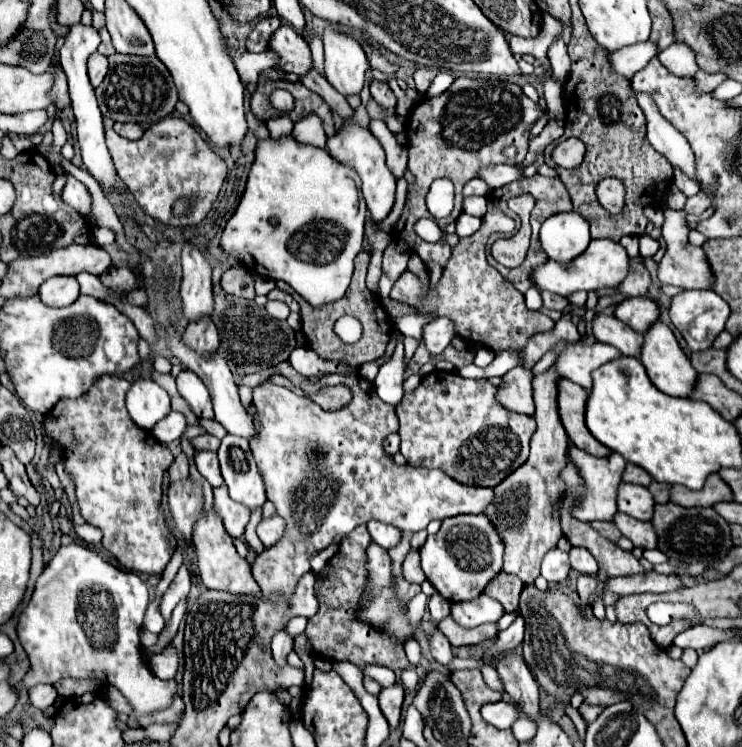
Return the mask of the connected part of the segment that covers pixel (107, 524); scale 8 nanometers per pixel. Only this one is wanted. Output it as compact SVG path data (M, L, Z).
M101 376L93 382L93 386L79 398L63 398L55 404L55 408L45 416L45 432L47 438L61 448L65 456L65 472L73 478L77 490L79 512L87 524L97 526L103 532L101 544L125 566L127 570L159 574L171 560L175 552L175 540L165 526L163 512L159 510L159 502L163 496L161 484L163 474L173 462L173 454L167 446L157 442L157 438L133 424L125 408L125 392L131 386L129 380L117 376Z

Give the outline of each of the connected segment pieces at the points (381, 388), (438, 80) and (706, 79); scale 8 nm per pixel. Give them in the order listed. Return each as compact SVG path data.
M397 336L397 346L387 364L379 368L377 374L377 396L387 402L397 406L399 400L403 398L403 380L405 380L405 360L403 360L403 336Z
M439 72L439 74L435 76L435 80L431 82L429 90L425 92L425 96L427 96L427 98L429 98L429 96L441 96L441 94L453 84L453 80L455 80L455 76L453 76L451 72Z
M699 70L699 72L695 74L695 90L697 90L699 94L703 94L703 92L707 94L707 92L715 90L723 80L725 80L725 76L721 76L721 74L707 74L707 72Z

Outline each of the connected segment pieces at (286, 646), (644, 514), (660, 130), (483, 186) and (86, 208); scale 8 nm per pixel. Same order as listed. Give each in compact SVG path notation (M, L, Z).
M277 632L275 636L273 636L273 660L275 660L275 664L279 666L279 668L283 668L283 666L287 666L287 654L289 652L293 652L293 640L291 640L291 636L287 636L285 632Z
M625 482L619 484L619 492L617 492L619 512L629 514L637 520L651 520L653 506L655 506L655 502L645 486L625 484Z
M635 92L635 98L647 118L647 140L673 166L679 166L689 178L695 178L695 156L683 136L659 114L655 102L645 92Z
M473 178L473 180L469 180L469 182L465 184L463 194L465 194L465 196L471 196L471 194L489 196L489 194L491 194L491 186L489 186L485 180L481 180L481 178Z
M65 174L65 176L67 176L67 184L63 188L61 198L69 206L73 206L75 210L79 210L79 214L91 216L91 196L89 196L87 188L79 180L75 180L71 174Z

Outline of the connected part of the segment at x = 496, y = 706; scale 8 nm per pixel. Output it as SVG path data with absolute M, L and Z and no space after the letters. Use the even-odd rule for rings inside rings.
M493 702L493 704L485 704L481 708L481 716L487 724L491 724L499 730L507 730L519 718L519 708L515 704L507 704L507 702Z

